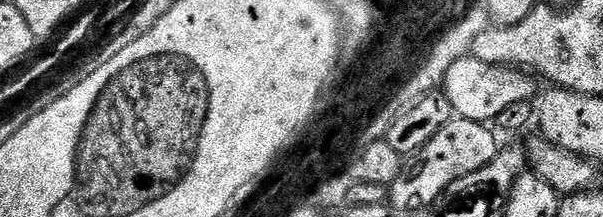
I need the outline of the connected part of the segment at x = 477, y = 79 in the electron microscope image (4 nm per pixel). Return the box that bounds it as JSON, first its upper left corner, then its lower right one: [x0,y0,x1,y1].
[443,56,539,123]

